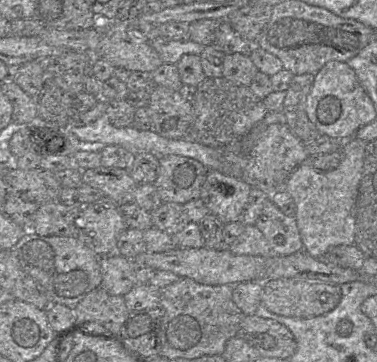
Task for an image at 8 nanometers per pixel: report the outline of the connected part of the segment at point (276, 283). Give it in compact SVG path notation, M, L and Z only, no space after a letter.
M279 278L262 283L262 305L272 313L287 317L310 318L324 315L336 308L342 298L342 290L338 284L303 278Z

